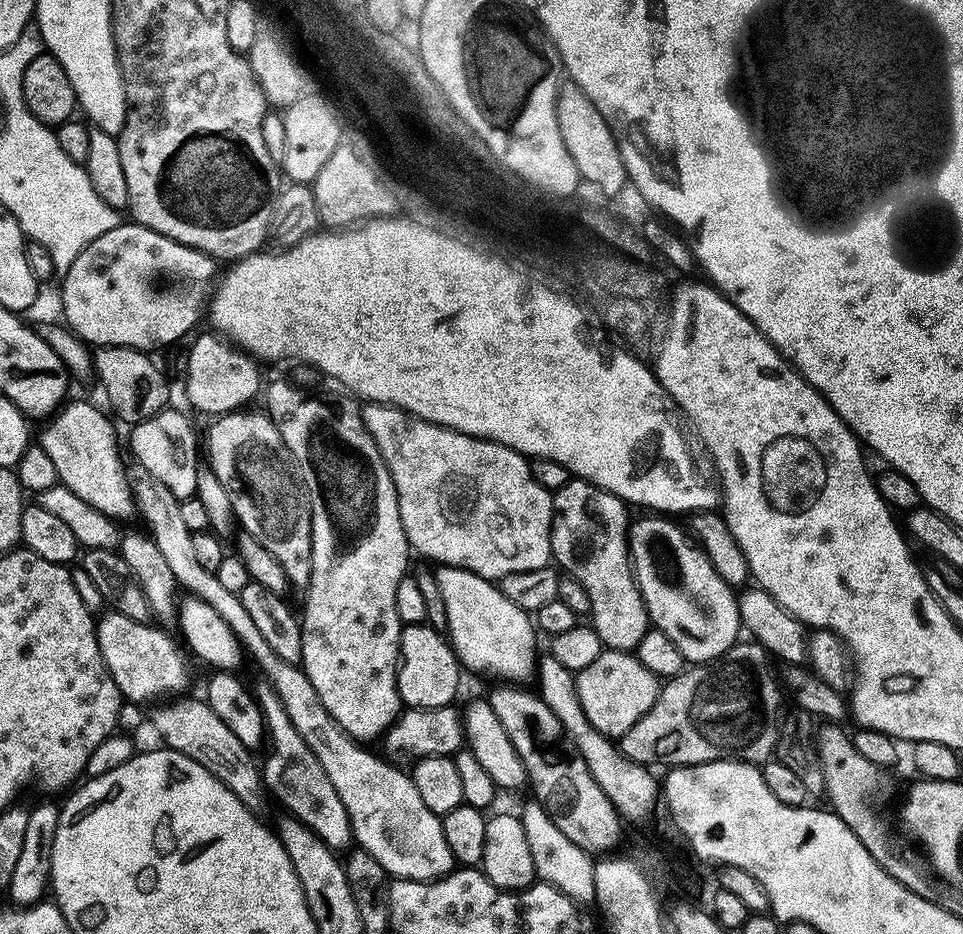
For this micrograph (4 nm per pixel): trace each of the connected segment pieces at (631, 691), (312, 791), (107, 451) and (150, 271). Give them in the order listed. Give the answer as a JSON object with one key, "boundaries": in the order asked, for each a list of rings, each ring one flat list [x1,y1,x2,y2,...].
{"boundaries":[[[606,650,598,662,582,670,576,677,578,698,582,702,582,710,586,710,590,726,609,738,623,738,630,734,640,719,654,710,654,702,658,702,661,687,660,677,646,670,639,655,631,652]],[[271,690,259,693,260,708,264,711,264,726,270,737,267,749,268,761,262,764,262,783,269,793,272,792,289,808,295,819,302,821,306,827,328,848,337,854,344,854,353,847,352,823,350,814,346,814,346,806,342,806,342,798,338,798,338,790,334,790,334,782,330,782,330,774,322,770,322,762,302,742,302,734,294,730,294,722,290,722,290,714,286,714,286,706]],[[84,400,72,403,65,403,55,417,47,421,48,429,40,436,39,447,50,454,63,487,78,494,82,502,94,506,94,510,106,514,111,520,125,522,132,515,135,517,138,509,133,481,126,468,124,472,124,460,120,457,117,425,107,411,99,412,94,405]],[[121,222,114,230,110,230,110,234,102,234,102,238,98,238,98,242,86,246,86,250,82,250,82,254,78,254,78,262,74,262,74,266,70,266,70,270,63,277,64,316,68,319,68,321,66,321,67,327,75,332,85,344,96,350,101,348,137,348,139,352,152,354,155,353,155,348,168,348,171,344,178,343,183,336,190,335,191,332,195,330,196,323,198,323,203,316,205,319,206,305,213,295,214,285,218,280,216,267,218,267,217,261,204,252,194,250,190,246,182,246,178,242,174,242,154,230,144,228,138,223]]]}

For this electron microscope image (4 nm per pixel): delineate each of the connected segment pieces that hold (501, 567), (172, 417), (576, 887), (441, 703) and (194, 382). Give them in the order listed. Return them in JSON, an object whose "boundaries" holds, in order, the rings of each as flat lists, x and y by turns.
{"boundaries":[[[371,402,363,405,366,430,374,438,378,450,384,459,384,465,390,470,390,474,396,483,398,498,400,499,400,513,402,514,402,526,406,530,406,538,413,553,421,552,428,560,433,560,433,565,447,566,450,568,465,568,467,572,473,572,483,580,499,582,510,578,510,574,522,574,549,567,553,563,552,558,552,501,553,493,547,492,538,483,532,473,532,464,519,452,510,450,501,444,491,444,488,440,476,440,473,436,464,436,461,432,452,432,448,428,440,428,400,408,394,408,390,404,374,404]],[[168,408,154,418,135,425,131,432,133,432,132,450,139,467,147,470,148,475,162,483,162,486,166,486,177,500,183,502,193,499,198,488,198,470,202,467,202,464,201,461,198,461,198,440,189,418,174,410,174,408]],[[531,802,524,808,522,821,525,828,525,836,529,840,530,854,533,855,536,876,551,888,558,889,571,900,577,902,595,901,595,870,597,861,593,853,582,850,582,846,574,846,566,835,558,830,547,810,537,802]],[[413,624,400,635,400,698,408,708,447,708,455,701,452,699,460,688,462,665,445,633,440,632,428,624]],[[219,335,202,336,194,344,188,358,186,394,189,402,204,414,228,415,247,407,264,386,257,361,234,347]]]}

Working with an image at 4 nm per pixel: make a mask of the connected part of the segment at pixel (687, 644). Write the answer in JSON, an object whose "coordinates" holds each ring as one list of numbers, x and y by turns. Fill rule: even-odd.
{"coordinates":[[656,514,648,518,631,525,628,549,632,551,632,571,646,602,649,621,655,631,666,634,682,650,689,665,724,659,742,636,737,593,714,570,699,543,676,525,679,523]]}

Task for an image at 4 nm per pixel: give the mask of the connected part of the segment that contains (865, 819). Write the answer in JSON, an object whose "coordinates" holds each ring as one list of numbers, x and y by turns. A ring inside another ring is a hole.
{"coordinates":[[840,726,825,727,824,733,819,733,818,747,820,750,820,765,824,771,824,792,830,803,831,811,858,834,863,846,871,854,871,857,882,866,884,872,890,874,900,885,906,886,918,897,924,900,932,900,934,888,925,872,912,860,898,854,890,837,886,836,884,820,876,809,876,803,884,792,885,769,879,768,862,756,855,749,853,737,844,733]]}

